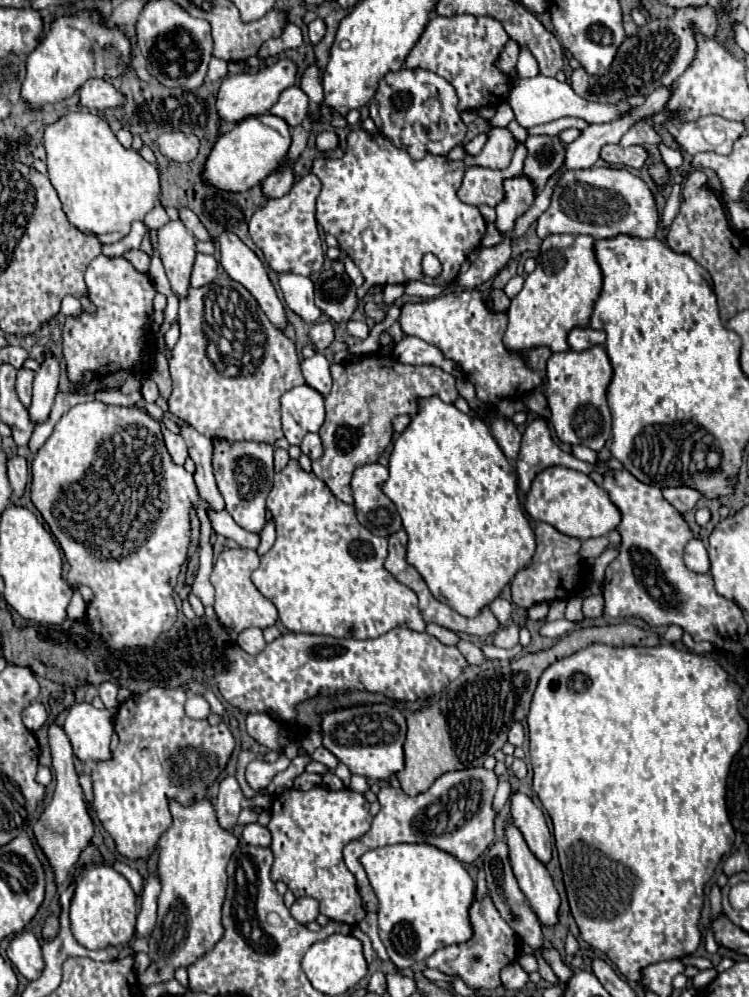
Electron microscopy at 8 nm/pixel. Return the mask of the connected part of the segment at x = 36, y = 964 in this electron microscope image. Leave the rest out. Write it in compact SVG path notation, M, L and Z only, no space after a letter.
M22 931L14 935L14 939L8 945L6 955L28 981L40 977L44 969L44 961L42 961L40 943L32 931Z

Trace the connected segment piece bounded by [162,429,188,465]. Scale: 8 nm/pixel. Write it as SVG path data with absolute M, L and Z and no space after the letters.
M164 429L162 433L164 433L164 441L166 441L166 447L168 447L168 453L170 453L172 461L174 461L176 465L184 465L184 461L186 461L186 457L188 457L184 439L182 439L178 433L172 433L172 431L168 431L168 429Z

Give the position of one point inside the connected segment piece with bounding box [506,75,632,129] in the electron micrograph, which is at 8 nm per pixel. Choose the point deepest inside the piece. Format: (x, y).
(542, 99)

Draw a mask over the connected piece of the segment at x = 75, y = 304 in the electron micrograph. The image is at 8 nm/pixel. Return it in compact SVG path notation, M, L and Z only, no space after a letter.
M72 295L64 297L64 301L62 301L62 315L78 317L80 311L82 311L82 305L80 305L80 301L76 297L72 297Z

